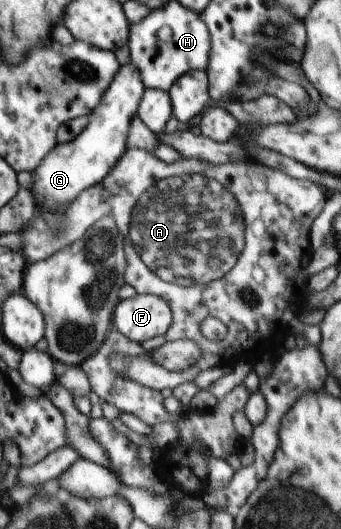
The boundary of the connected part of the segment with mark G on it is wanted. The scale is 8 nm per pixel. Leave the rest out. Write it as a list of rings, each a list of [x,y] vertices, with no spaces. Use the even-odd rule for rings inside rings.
[[[132,62],[122,65],[108,85],[100,105],[90,113],[86,129],[65,145],[52,149],[40,165],[32,172],[33,186],[30,189],[36,201],[37,210],[66,213],[68,205],[89,187],[98,185],[110,173],[116,162],[127,150],[127,139],[132,117],[137,115],[138,105],[145,87],[140,73]]]

